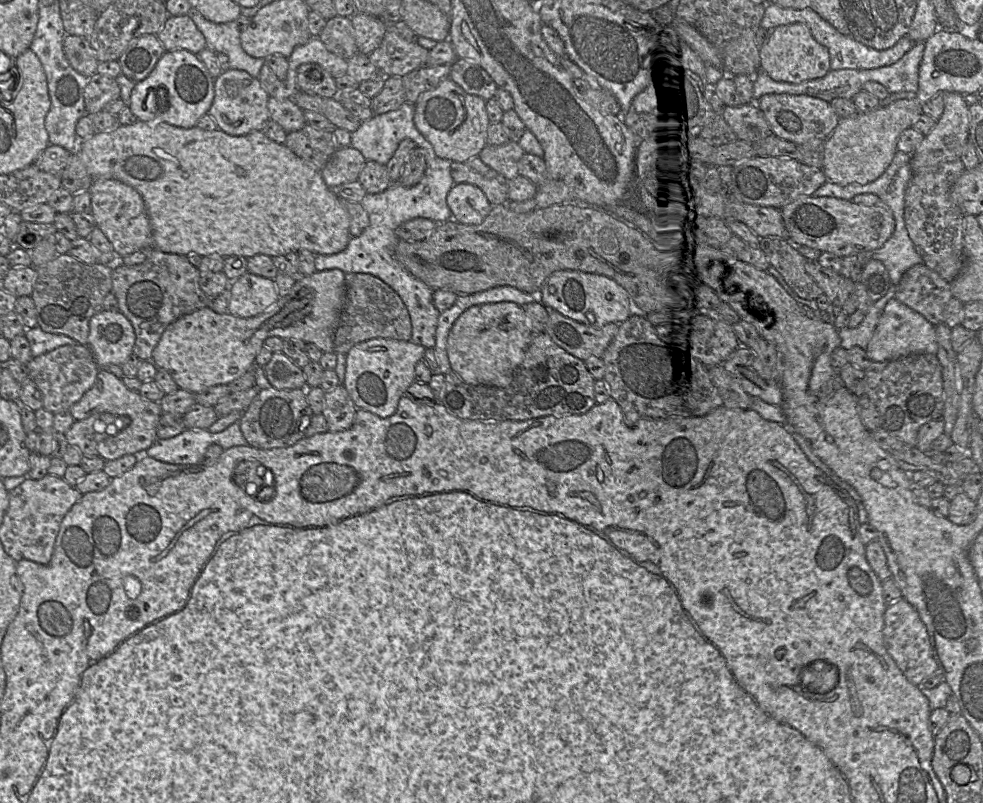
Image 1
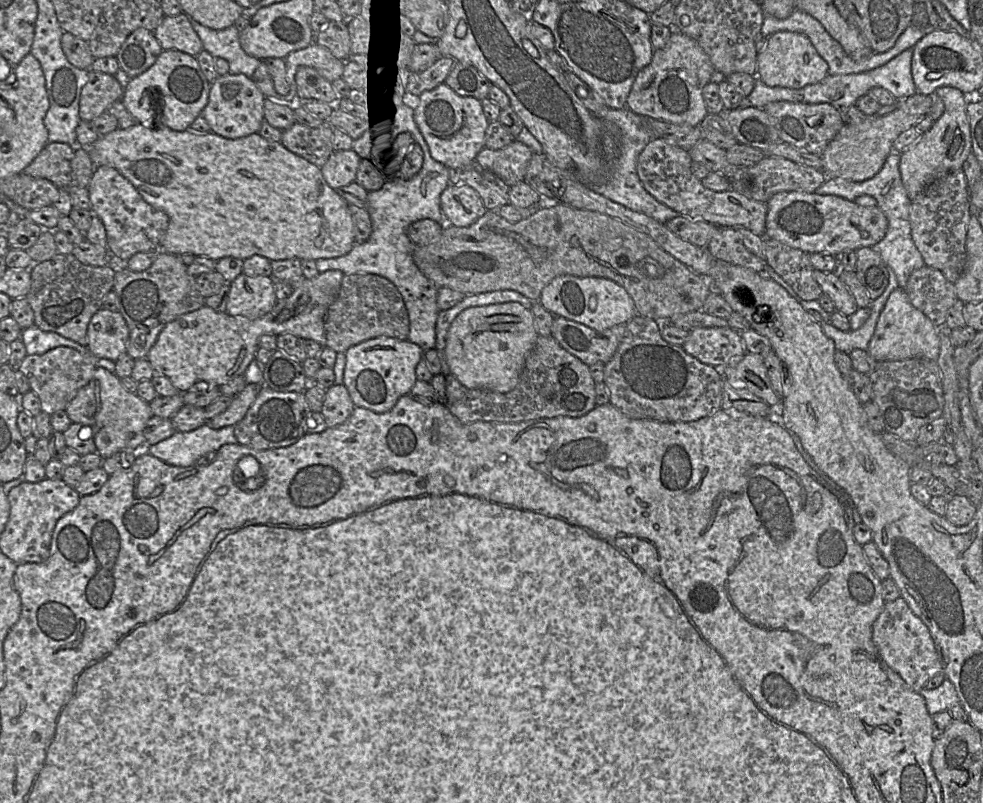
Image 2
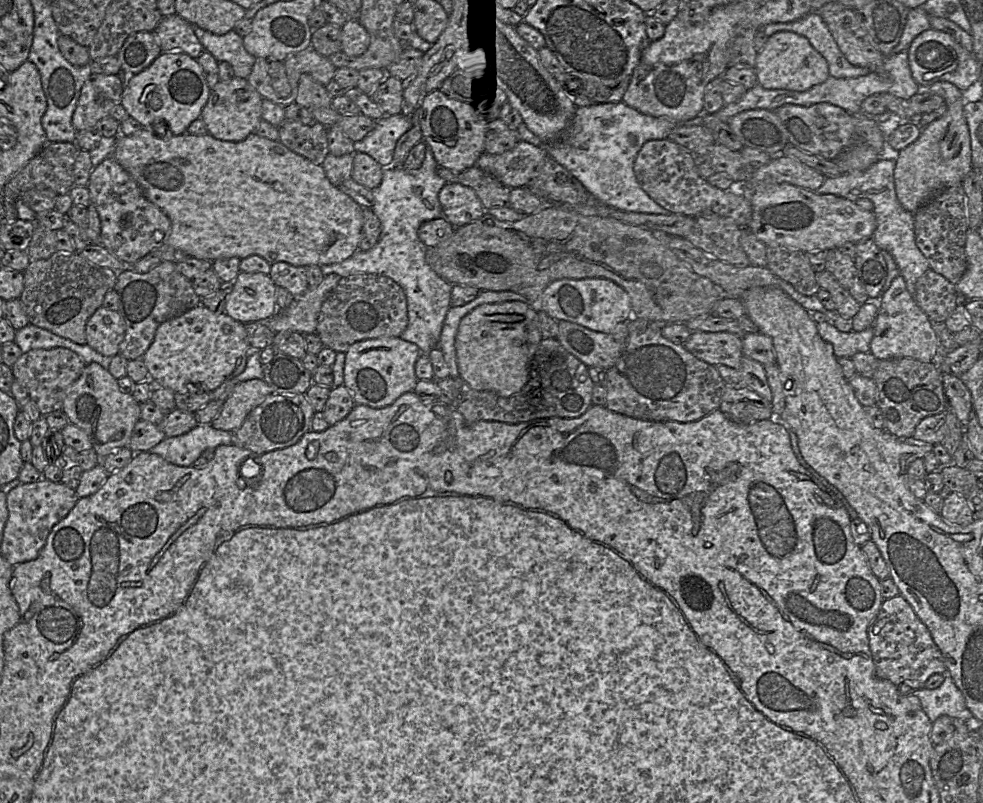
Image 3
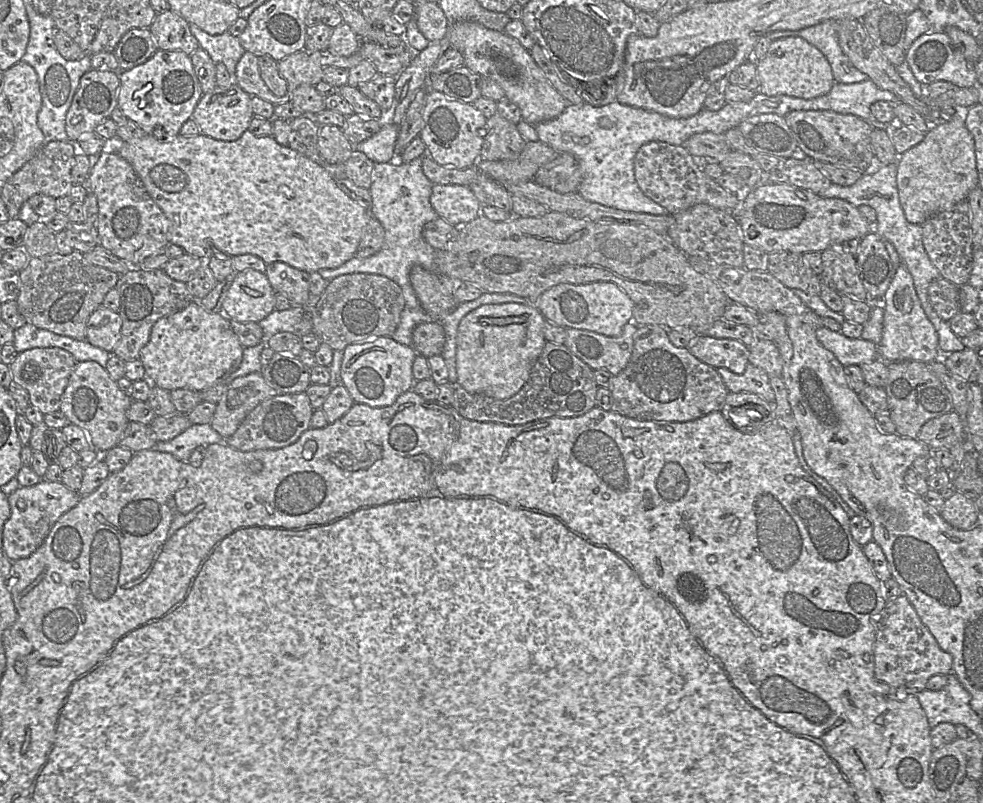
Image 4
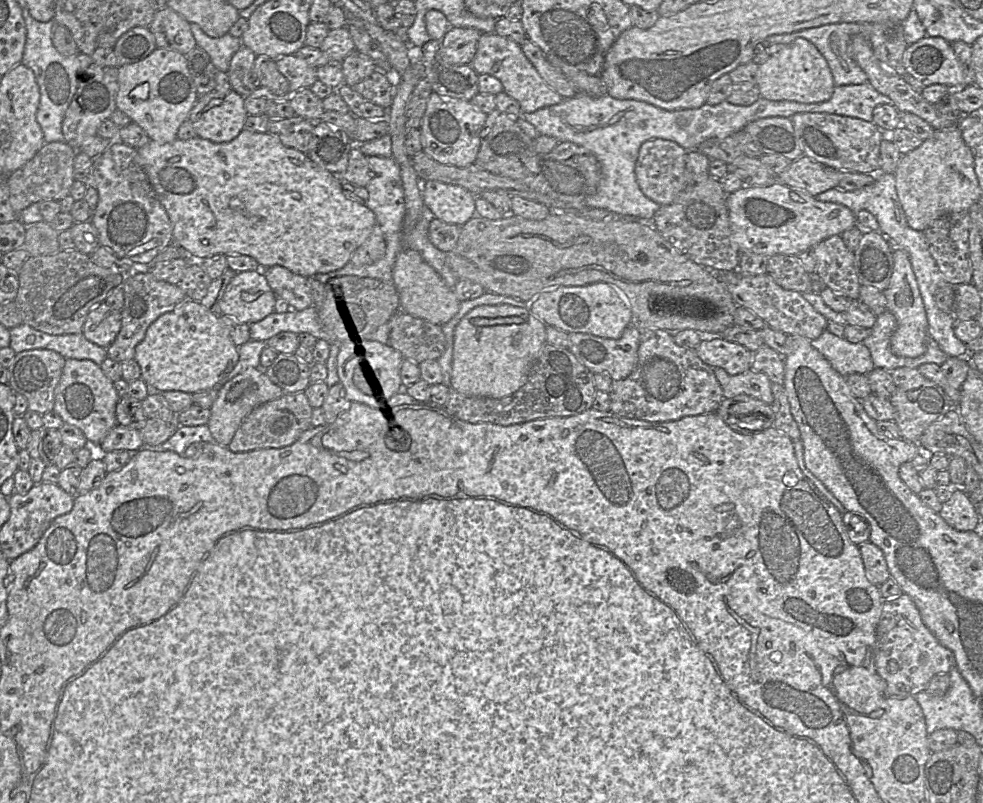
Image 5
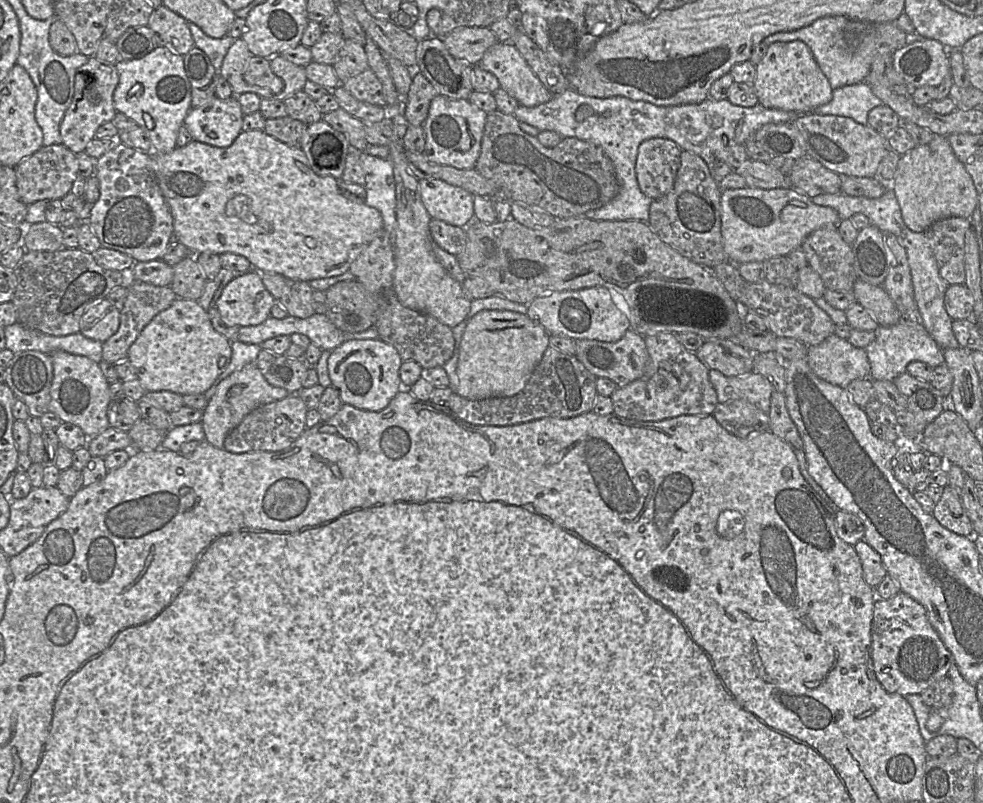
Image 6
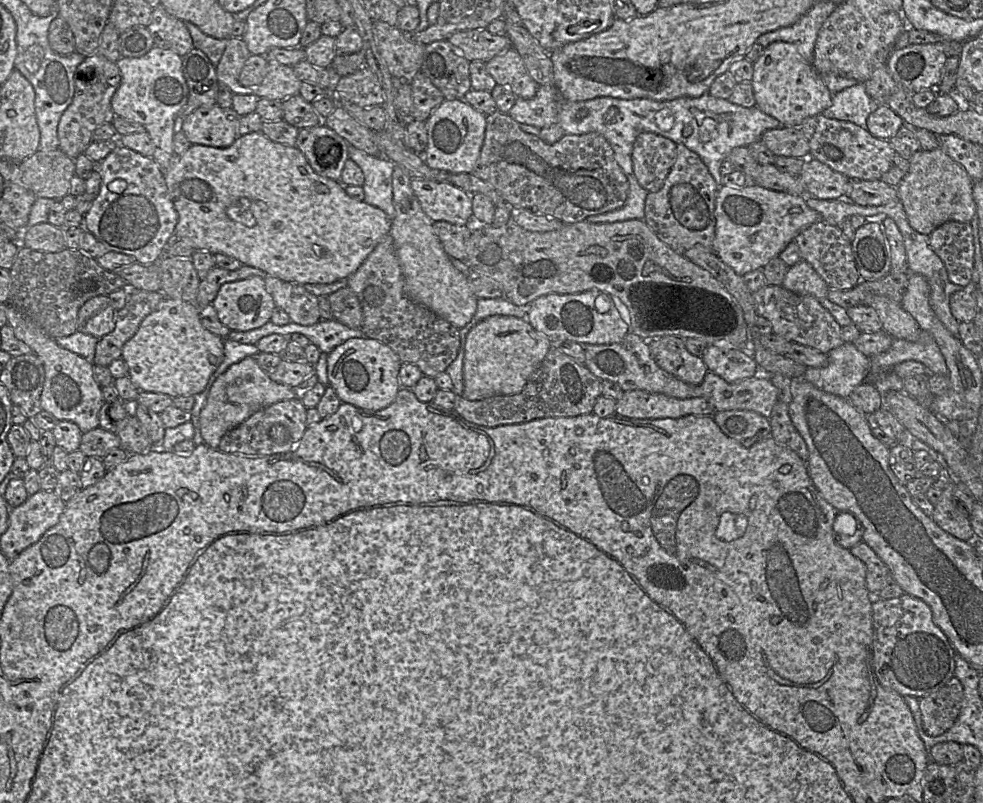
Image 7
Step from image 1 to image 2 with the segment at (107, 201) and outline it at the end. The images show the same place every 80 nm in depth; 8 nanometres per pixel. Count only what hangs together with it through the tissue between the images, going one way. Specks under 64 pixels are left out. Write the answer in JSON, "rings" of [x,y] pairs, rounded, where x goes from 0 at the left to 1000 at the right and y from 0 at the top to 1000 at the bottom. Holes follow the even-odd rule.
{"rings":[[[112,207],[97,208],[90,230],[92,263],[99,268],[108,286],[111,315],[124,325],[130,325],[141,314],[159,314],[172,280],[171,268],[151,254],[121,213]]]}

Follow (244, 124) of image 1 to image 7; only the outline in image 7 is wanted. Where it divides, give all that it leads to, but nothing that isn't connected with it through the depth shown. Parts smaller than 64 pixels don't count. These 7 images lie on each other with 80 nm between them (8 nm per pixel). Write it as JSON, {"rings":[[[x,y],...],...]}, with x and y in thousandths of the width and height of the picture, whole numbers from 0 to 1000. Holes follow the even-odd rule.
{"rings":[[[221,130],[203,133],[188,146],[183,162],[194,179],[231,184],[242,168],[245,144],[235,134],[225,134]]]}

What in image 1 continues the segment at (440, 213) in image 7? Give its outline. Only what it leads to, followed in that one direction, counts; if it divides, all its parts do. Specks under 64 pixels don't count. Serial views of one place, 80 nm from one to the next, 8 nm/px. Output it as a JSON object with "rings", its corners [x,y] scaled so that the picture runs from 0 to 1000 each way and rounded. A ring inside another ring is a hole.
{"rings":[[[475,228],[463,229],[457,238],[454,250],[460,273],[473,280],[489,279],[501,260],[491,238]]]}

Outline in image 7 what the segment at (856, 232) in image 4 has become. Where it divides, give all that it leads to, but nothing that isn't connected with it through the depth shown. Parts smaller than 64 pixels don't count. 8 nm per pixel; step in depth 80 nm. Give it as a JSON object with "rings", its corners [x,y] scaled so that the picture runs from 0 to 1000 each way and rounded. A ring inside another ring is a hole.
{"rings":[[[766,227],[757,233],[731,233],[727,270],[725,313],[753,344],[776,334],[816,286],[836,275],[834,265],[820,254],[819,244],[780,235]]]}

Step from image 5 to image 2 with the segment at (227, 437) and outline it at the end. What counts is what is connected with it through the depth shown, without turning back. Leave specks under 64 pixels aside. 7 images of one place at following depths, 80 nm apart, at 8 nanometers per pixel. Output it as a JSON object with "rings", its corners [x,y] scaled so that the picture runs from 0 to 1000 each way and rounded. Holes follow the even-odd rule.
{"rings":[[[251,478],[249,483],[237,496],[234,506],[227,514],[211,526],[213,531],[217,534],[224,534],[242,528],[259,501],[267,482],[269,482],[269,479]]]}

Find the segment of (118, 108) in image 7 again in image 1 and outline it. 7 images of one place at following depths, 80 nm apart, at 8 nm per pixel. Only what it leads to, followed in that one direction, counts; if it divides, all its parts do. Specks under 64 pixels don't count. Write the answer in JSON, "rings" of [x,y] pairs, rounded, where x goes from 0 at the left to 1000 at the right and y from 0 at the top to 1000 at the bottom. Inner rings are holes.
{"rings":[[[187,61],[169,64],[155,90],[137,105],[130,133],[142,151],[152,156],[169,152],[183,159],[195,159],[214,136],[218,123],[218,101],[201,67]]]}

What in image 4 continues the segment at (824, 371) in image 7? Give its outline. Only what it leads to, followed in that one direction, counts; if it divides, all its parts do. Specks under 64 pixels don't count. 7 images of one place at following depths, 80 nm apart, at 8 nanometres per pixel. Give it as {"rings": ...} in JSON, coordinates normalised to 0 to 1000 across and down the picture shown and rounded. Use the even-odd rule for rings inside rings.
{"rings":[[[835,406],[830,411],[830,421],[859,457],[885,452],[894,446],[893,431],[876,420],[864,421],[857,413],[849,413]]]}

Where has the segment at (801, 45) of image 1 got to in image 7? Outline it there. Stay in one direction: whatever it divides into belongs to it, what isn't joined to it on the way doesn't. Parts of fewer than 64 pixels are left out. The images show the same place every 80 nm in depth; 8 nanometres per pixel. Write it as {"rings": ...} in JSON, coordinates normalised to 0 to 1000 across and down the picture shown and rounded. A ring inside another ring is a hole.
{"rings":[[[786,52],[777,60],[775,68],[766,78],[764,100],[769,133],[776,141],[790,148],[798,158],[814,158],[817,151],[836,142],[846,130],[846,116],[837,102],[826,78],[817,72],[810,57],[802,52]]]}

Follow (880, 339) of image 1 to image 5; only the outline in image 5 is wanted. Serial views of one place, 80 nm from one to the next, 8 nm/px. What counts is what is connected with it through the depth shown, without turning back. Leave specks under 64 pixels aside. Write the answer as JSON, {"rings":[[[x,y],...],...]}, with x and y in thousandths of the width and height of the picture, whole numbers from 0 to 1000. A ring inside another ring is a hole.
{"rings":[[[909,306],[907,319],[908,339],[899,362],[902,386],[910,394],[913,400],[913,407],[906,420],[905,432],[913,443],[932,446],[939,442],[943,436],[946,421],[943,394],[923,313]]]}

